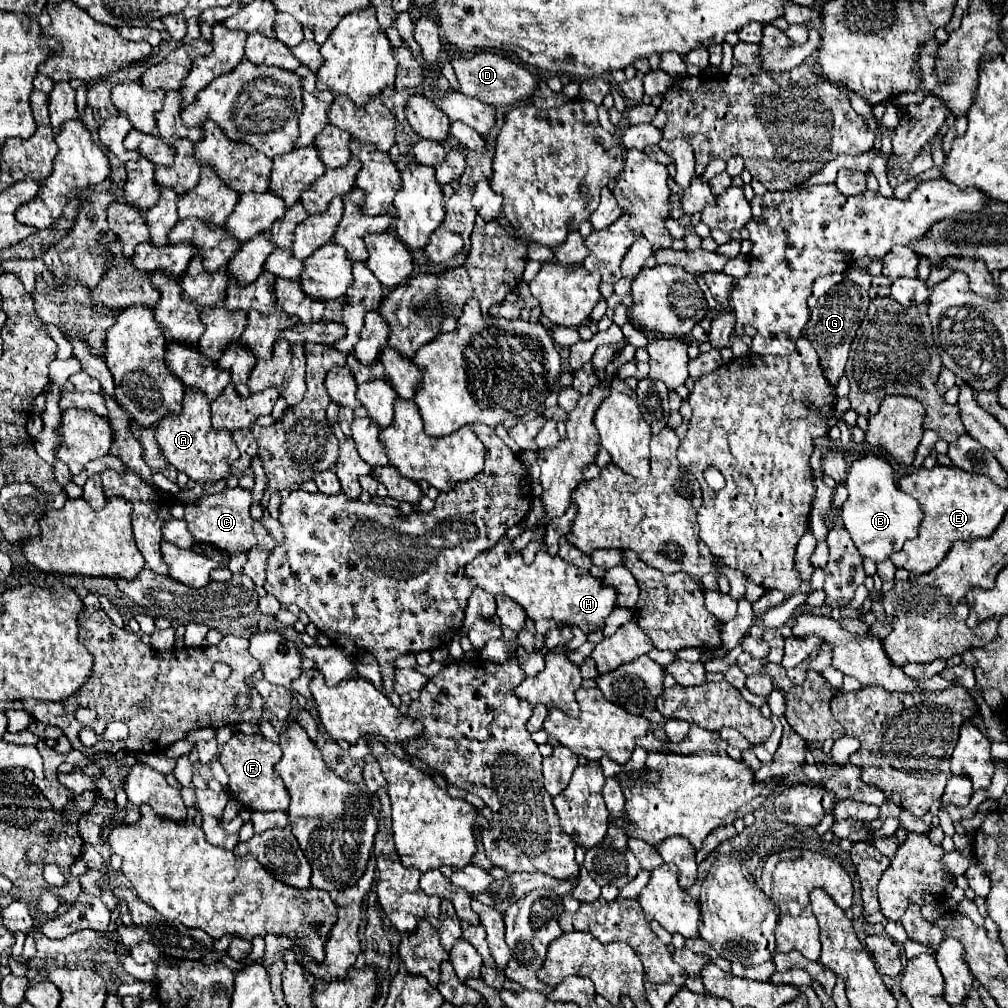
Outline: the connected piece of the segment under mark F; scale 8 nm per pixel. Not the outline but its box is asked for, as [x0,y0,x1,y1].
[220,733,288,811]

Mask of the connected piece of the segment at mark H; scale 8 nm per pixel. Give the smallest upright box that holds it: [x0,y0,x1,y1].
[466,539,616,635]

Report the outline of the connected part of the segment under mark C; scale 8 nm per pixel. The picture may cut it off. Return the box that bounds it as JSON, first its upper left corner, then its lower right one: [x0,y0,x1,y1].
[184,487,256,553]

